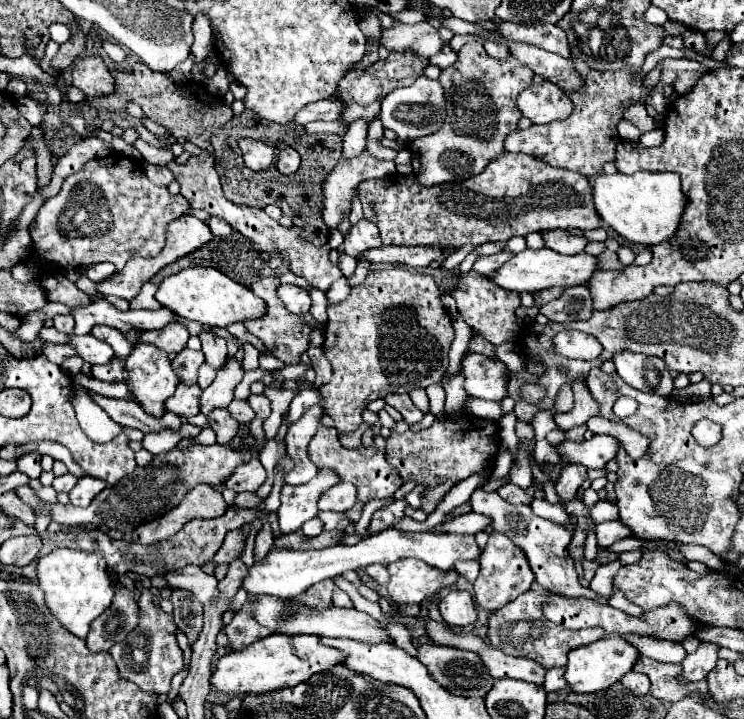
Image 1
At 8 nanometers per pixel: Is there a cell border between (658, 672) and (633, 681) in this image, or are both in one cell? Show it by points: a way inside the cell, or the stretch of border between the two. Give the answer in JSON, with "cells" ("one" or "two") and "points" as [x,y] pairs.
{"cells":"two","points":[[633,670],[637,671],[638,673],[644,673],[644,675],[648,676],[648,679],[650,679],[651,681],[651,687],[649,692]]}

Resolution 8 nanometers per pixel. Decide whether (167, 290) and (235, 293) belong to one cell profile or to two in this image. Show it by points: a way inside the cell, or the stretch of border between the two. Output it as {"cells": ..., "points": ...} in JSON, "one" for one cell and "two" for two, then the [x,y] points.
{"cells":"one","points":[[201,292]]}

